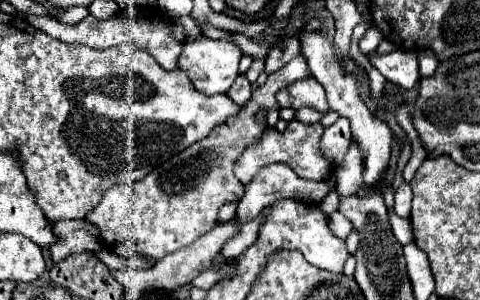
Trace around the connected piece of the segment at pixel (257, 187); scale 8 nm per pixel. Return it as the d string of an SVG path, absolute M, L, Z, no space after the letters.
M274 164L274 166L266 166L266 170L260 170L258 176L246 184L246 192L242 196L242 200L236 206L236 214L234 218L240 218L240 224L246 224L250 220L254 220L270 202L278 200L278 198L298 198L304 202L322 202L326 198L326 194L330 192L330 184L328 180L320 180L320 182L310 182L310 180L302 180L294 174L294 170L290 170L290 166L286 164Z

